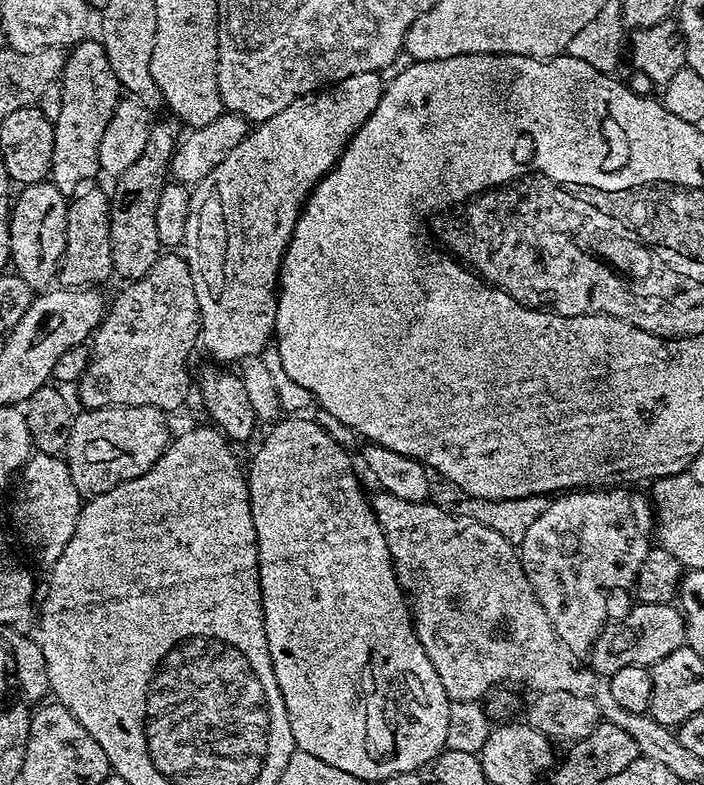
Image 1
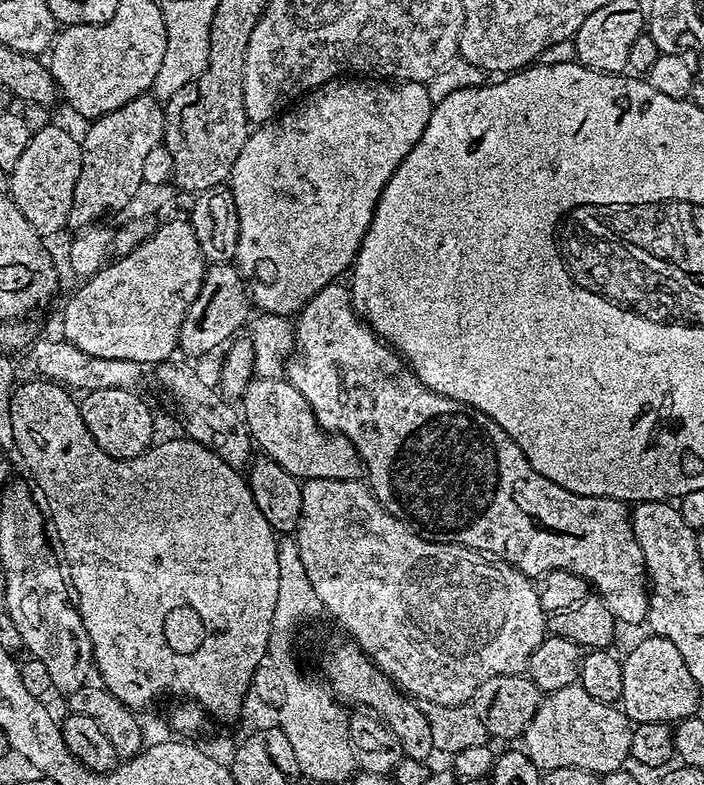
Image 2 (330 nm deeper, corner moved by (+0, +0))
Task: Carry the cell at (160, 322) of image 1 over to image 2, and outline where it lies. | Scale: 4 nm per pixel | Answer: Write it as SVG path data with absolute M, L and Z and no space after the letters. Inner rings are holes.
M220 264L214 265L213 268L209 267L180 327L179 351L184 351L188 356L204 356L215 348L223 349L224 342L243 326L244 319L246 324L249 319L248 308L250 309L250 306L246 301L244 284L235 267L223 268Z

